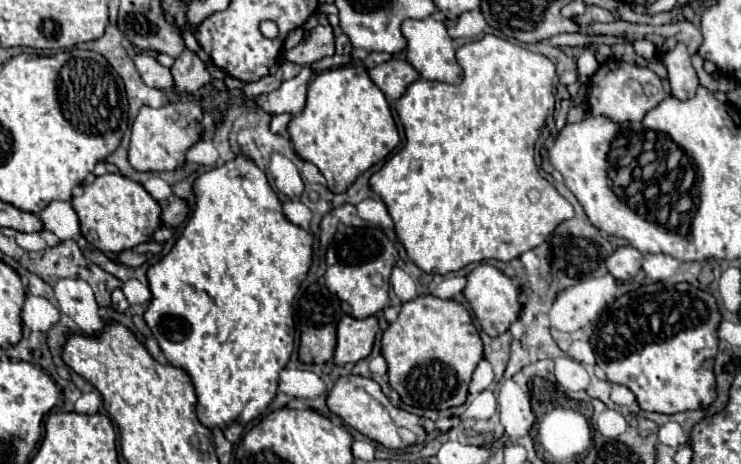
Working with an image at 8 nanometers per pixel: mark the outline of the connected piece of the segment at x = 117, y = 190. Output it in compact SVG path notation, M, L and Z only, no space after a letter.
M120 173L94 177L92 183L84 185L82 195L72 199L72 207L80 219L82 235L102 253L120 253L150 241L162 219L160 203L144 189L144 185Z

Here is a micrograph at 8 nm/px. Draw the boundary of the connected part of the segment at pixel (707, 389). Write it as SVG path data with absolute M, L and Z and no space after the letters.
M650 283L624 293L606 307L590 337L590 345L596 355L596 365L606 373L606 379L610 383L628 387L636 395L642 411L672 415L688 409L706 409L716 399L716 381L712 373L714 359L710 361L710 357L716 357L718 351L720 321L722 315L718 311L716 299L708 291L702 291L690 283Z

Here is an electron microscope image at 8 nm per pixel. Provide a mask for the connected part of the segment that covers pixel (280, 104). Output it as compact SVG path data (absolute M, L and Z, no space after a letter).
M302 67L302 71L294 79L284 81L272 93L260 95L256 103L262 109L266 109L266 113L270 113L270 115L280 115L280 113L296 115L296 113L300 113L306 105L306 89L308 89L310 75L312 75L310 67Z

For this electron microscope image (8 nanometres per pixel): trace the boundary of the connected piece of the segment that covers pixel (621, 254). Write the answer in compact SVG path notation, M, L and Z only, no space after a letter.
M624 245L624 247L618 247L608 259L606 259L606 267L608 271L620 279L620 281L628 281L632 279L640 267L642 267L642 261L644 261L644 255L630 247L630 245Z

